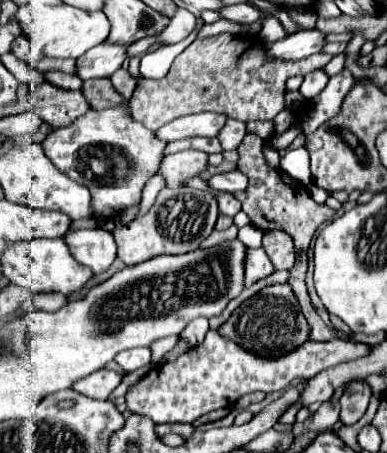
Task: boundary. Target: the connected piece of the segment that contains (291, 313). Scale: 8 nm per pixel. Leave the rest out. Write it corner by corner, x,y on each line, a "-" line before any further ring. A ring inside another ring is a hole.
285,283
269,285
269,287
261,289
257,295
253,295
251,299
243,301
231,313
229,321
225,321
219,327
219,333
223,337
243,345
245,349
251,349
251,351
267,355
267,357
283,355
287,351
297,349
301,343
309,341
309,325
299,309
299,303
295,301
291,287

